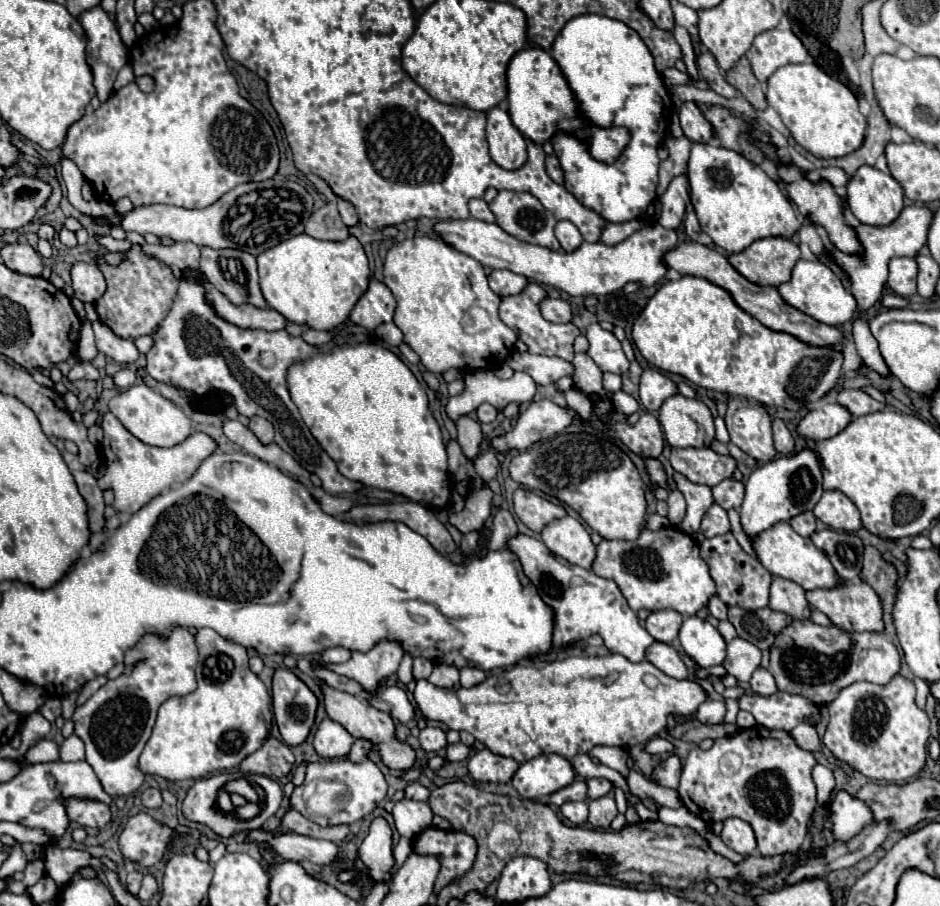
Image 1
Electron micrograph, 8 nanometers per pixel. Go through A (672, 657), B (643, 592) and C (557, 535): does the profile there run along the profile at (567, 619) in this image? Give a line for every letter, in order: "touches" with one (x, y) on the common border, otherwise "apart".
A: touches (648, 647)
B: touches (618, 589)
C: touches (560, 556)

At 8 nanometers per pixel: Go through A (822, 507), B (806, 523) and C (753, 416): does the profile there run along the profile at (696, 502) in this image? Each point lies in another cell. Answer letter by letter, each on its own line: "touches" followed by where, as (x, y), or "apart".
A: apart
B: apart
C: apart

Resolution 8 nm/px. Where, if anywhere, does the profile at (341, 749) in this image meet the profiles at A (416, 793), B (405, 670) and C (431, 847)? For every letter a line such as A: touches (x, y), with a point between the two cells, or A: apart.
A: apart
B: apart
C: apart

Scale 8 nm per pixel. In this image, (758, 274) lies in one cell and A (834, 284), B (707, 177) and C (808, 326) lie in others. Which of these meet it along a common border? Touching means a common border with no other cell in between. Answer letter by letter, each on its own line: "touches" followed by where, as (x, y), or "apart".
A: touches (790, 274)
B: touches (759, 239)
C: touches (746, 277)

